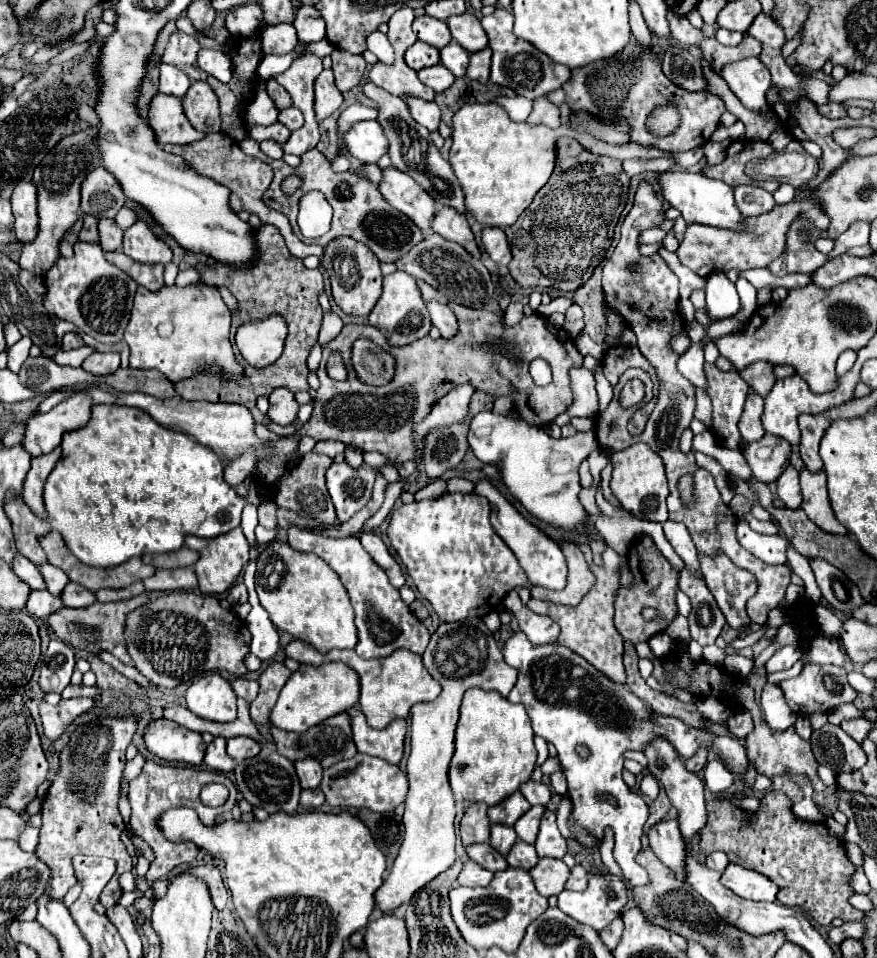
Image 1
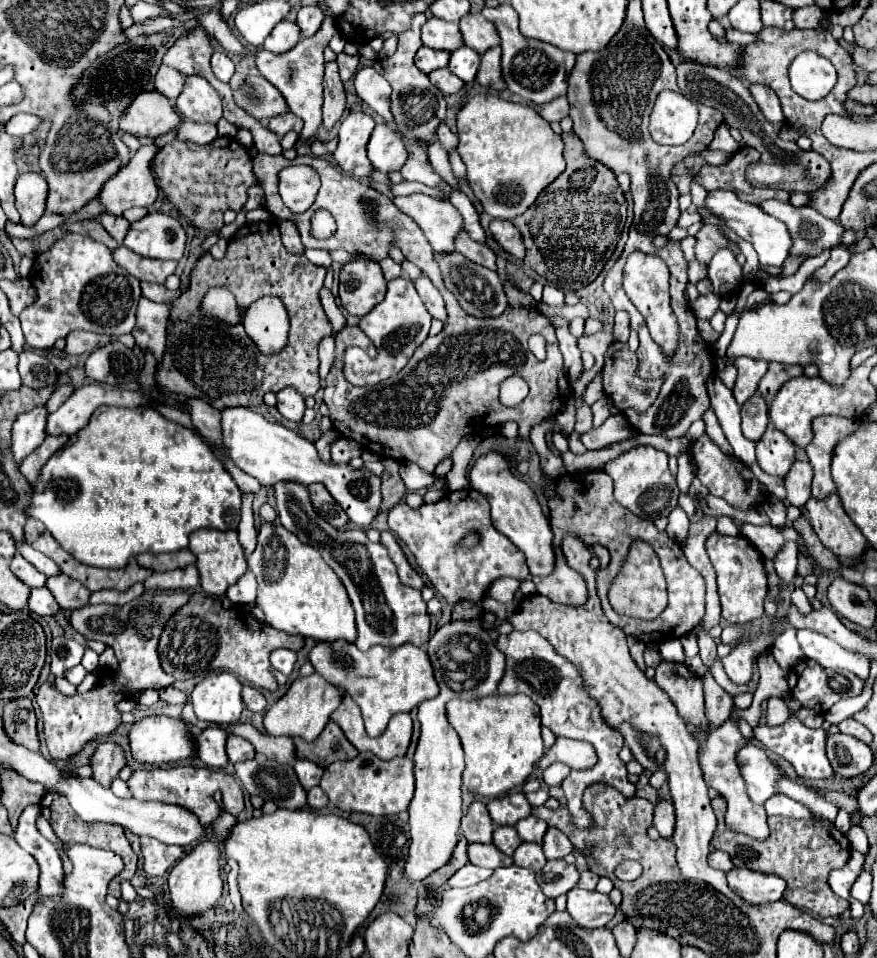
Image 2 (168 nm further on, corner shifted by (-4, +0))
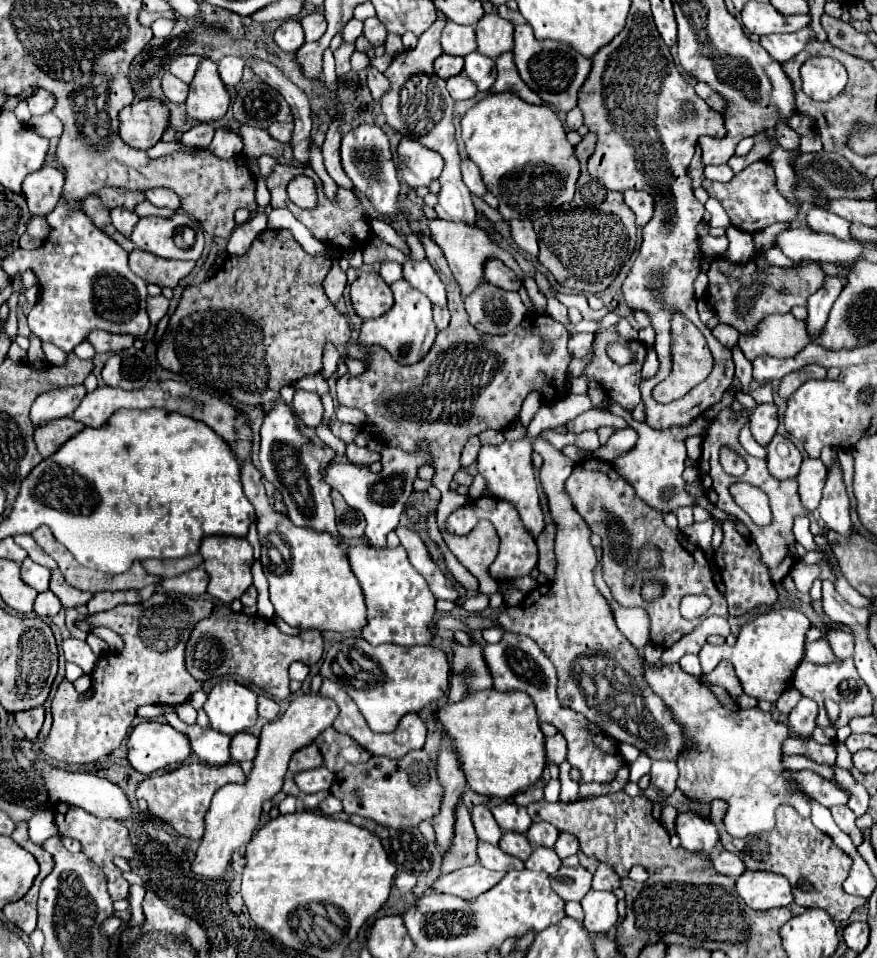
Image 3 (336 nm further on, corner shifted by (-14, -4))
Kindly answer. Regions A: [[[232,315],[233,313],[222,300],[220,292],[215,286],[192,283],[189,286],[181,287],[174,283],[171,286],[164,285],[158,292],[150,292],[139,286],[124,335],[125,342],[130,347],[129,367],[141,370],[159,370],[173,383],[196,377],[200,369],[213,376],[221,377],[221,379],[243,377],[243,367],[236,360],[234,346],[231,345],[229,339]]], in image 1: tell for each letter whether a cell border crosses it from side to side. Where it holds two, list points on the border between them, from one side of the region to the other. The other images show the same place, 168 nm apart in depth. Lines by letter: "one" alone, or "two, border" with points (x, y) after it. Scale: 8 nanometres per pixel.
A: one

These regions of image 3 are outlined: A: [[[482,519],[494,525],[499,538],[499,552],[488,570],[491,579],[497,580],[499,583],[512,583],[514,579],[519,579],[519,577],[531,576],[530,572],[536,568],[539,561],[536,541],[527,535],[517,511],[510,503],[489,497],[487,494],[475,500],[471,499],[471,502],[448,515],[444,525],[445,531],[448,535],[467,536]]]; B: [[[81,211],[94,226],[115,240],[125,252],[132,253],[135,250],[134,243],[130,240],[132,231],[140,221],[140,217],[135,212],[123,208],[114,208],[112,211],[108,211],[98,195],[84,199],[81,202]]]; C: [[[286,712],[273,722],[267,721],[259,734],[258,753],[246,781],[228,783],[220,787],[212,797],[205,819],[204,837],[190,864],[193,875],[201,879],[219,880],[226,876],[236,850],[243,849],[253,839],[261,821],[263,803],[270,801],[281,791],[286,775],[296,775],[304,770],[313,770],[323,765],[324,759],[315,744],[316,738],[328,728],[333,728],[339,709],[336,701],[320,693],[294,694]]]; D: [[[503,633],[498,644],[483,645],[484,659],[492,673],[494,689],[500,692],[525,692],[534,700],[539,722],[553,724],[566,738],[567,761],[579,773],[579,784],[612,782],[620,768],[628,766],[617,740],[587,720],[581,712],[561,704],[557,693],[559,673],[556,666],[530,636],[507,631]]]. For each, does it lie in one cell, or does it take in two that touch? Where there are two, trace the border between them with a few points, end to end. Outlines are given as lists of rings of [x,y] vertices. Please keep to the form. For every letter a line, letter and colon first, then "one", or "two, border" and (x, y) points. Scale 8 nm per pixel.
A: one
B: two, border (110, 211), (108, 214), (111, 223), (123, 235), (129, 237)
C: two, border (314, 743), (312, 742), (300, 747), (289, 757), (287, 764), (288, 773)
D: one

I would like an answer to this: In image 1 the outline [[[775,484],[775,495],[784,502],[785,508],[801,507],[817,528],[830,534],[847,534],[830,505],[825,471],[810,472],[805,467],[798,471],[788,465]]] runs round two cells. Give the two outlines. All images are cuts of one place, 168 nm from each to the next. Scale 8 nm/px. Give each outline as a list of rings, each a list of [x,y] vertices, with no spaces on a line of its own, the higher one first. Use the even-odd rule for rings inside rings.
[[[788,465],[778,478],[776,497],[784,502],[785,508],[798,509],[801,507],[803,496],[799,484],[799,471]]]
[[[799,470],[799,484],[803,496],[801,508],[817,528],[830,534],[847,534],[846,528],[838,522],[830,505],[825,471]]]

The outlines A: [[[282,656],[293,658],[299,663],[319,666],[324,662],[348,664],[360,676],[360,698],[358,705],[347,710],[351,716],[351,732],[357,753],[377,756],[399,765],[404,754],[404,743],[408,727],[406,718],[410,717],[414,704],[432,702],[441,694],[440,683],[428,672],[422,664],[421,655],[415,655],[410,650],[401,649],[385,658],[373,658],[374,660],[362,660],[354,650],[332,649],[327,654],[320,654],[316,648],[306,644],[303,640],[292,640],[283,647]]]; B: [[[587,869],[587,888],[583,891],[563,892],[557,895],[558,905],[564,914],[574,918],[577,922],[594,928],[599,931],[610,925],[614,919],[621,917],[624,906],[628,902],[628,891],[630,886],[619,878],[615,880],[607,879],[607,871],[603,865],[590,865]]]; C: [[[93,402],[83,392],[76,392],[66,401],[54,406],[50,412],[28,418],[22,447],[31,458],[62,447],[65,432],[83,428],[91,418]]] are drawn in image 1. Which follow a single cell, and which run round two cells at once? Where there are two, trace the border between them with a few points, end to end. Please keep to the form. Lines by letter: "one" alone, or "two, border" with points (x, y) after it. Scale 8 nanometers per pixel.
A: two, border (358, 704), (366, 718), (366, 722), (376, 729), (385, 727), (394, 719), (404, 719)
B: one
C: one

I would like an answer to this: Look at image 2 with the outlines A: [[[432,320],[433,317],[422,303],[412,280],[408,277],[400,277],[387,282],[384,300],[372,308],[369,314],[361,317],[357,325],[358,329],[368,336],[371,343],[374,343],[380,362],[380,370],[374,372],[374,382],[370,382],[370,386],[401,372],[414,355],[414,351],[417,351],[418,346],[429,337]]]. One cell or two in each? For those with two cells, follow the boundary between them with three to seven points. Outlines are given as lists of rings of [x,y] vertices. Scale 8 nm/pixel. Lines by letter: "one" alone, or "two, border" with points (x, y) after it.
A: one

